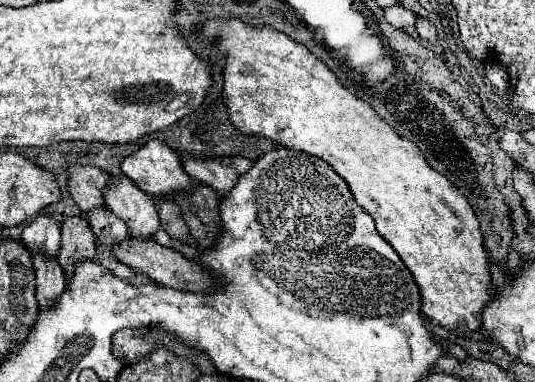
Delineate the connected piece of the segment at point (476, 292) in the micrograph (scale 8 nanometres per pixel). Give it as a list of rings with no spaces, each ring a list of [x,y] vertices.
[[[207,20],[201,32],[203,38],[219,38],[219,46],[229,60],[223,70],[223,96],[229,108],[229,118],[243,134],[267,136],[273,142],[303,150],[323,158],[333,170],[345,178],[355,200],[375,220],[377,232],[401,256],[421,294],[421,312],[429,320],[437,320],[447,330],[475,332],[481,328],[481,312],[493,300],[495,288],[491,284],[489,256],[485,252],[479,220],[473,214],[467,198],[439,172],[435,172],[419,152],[419,148],[401,138],[389,124],[385,124],[373,108],[355,98],[343,88],[335,74],[317,60],[303,44],[269,28],[253,28],[241,20]]]

